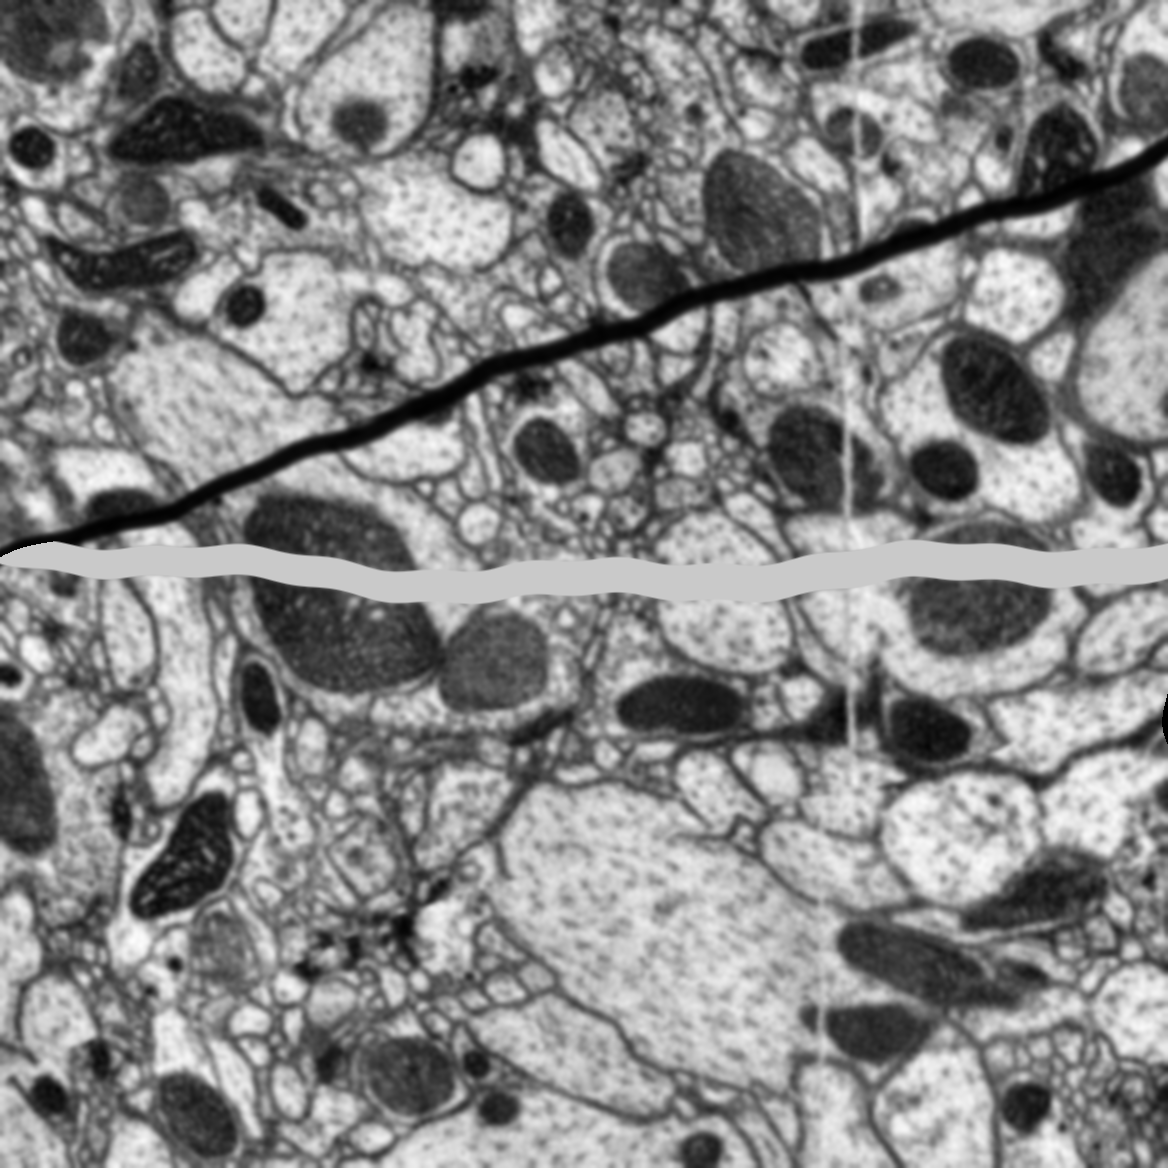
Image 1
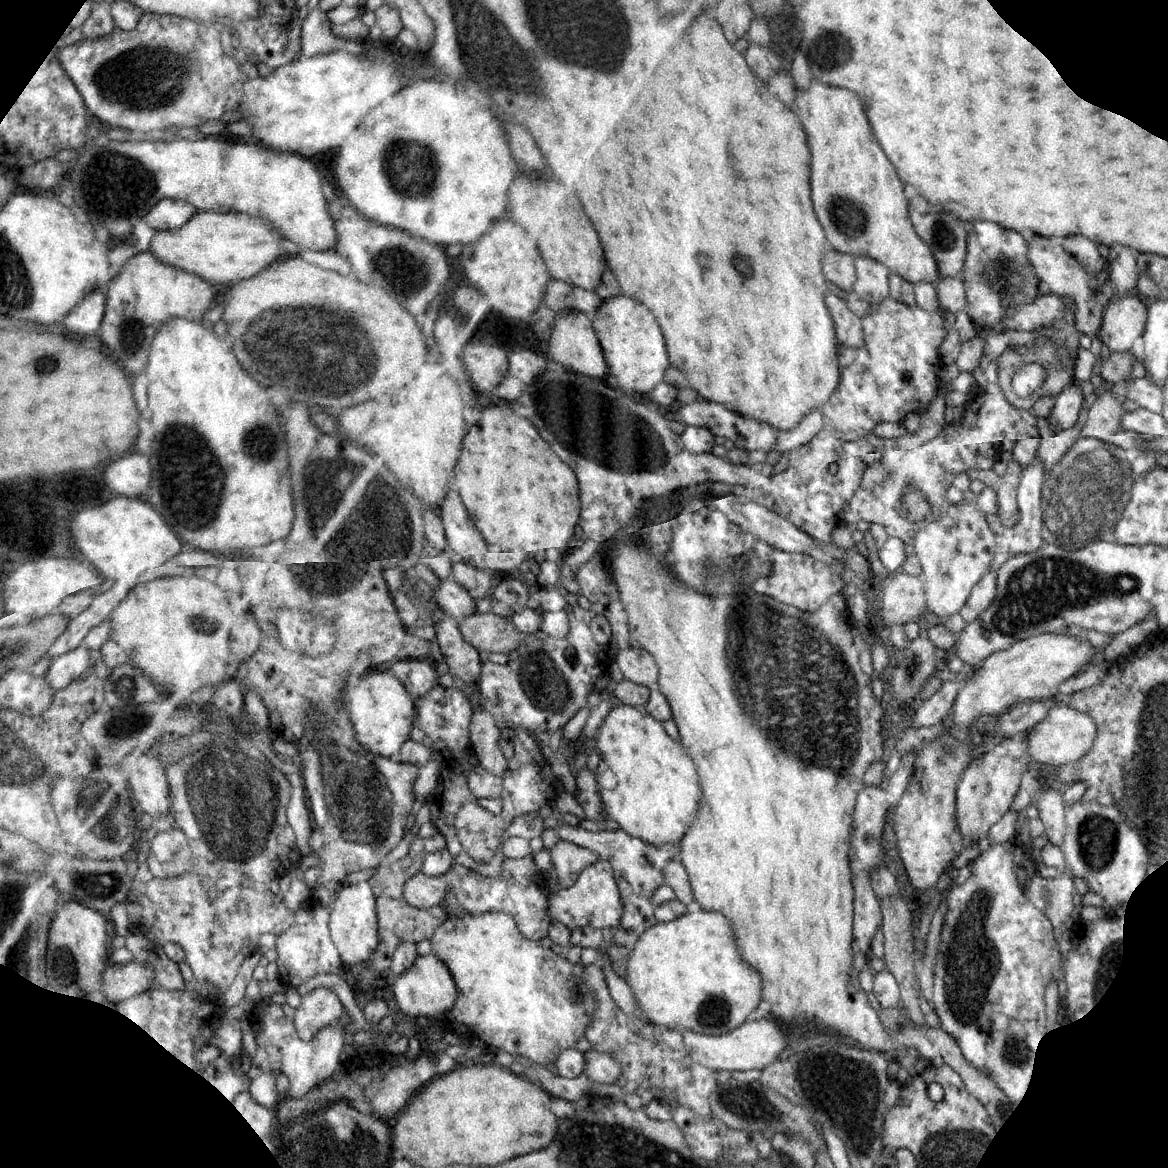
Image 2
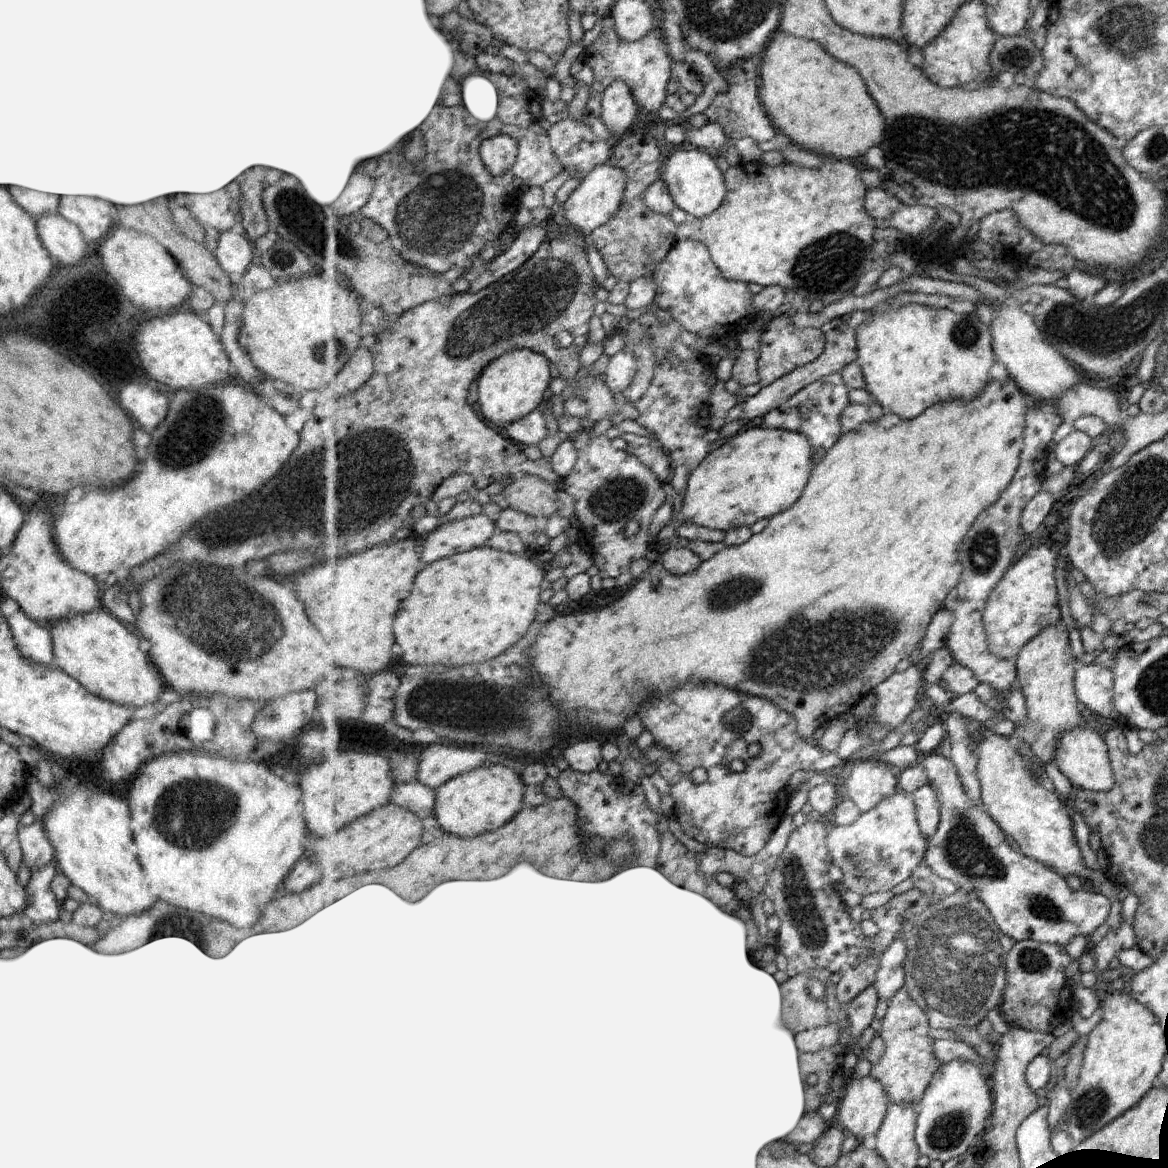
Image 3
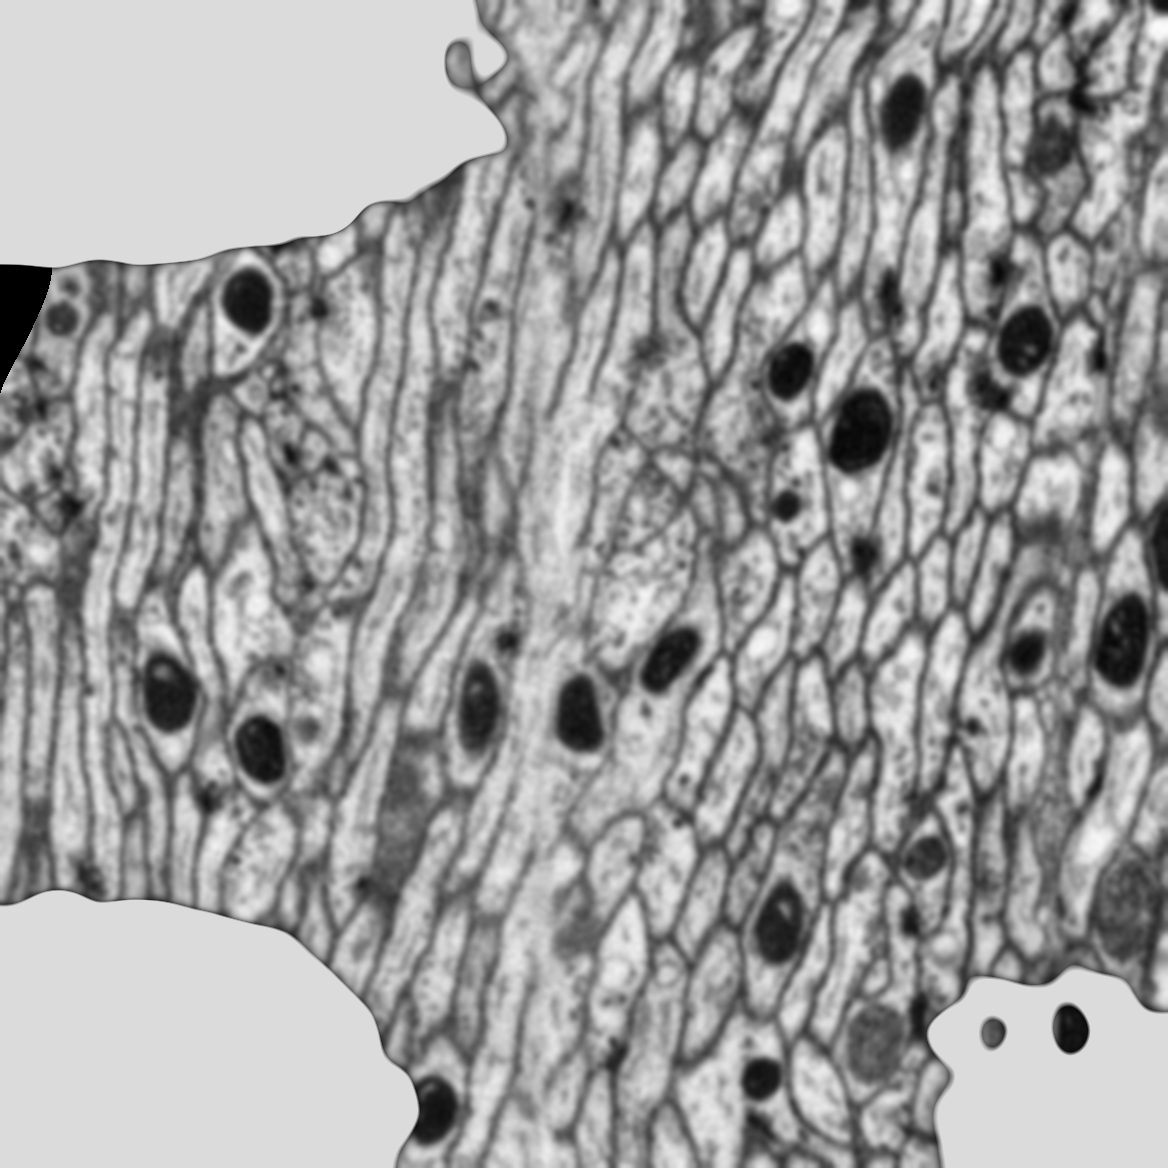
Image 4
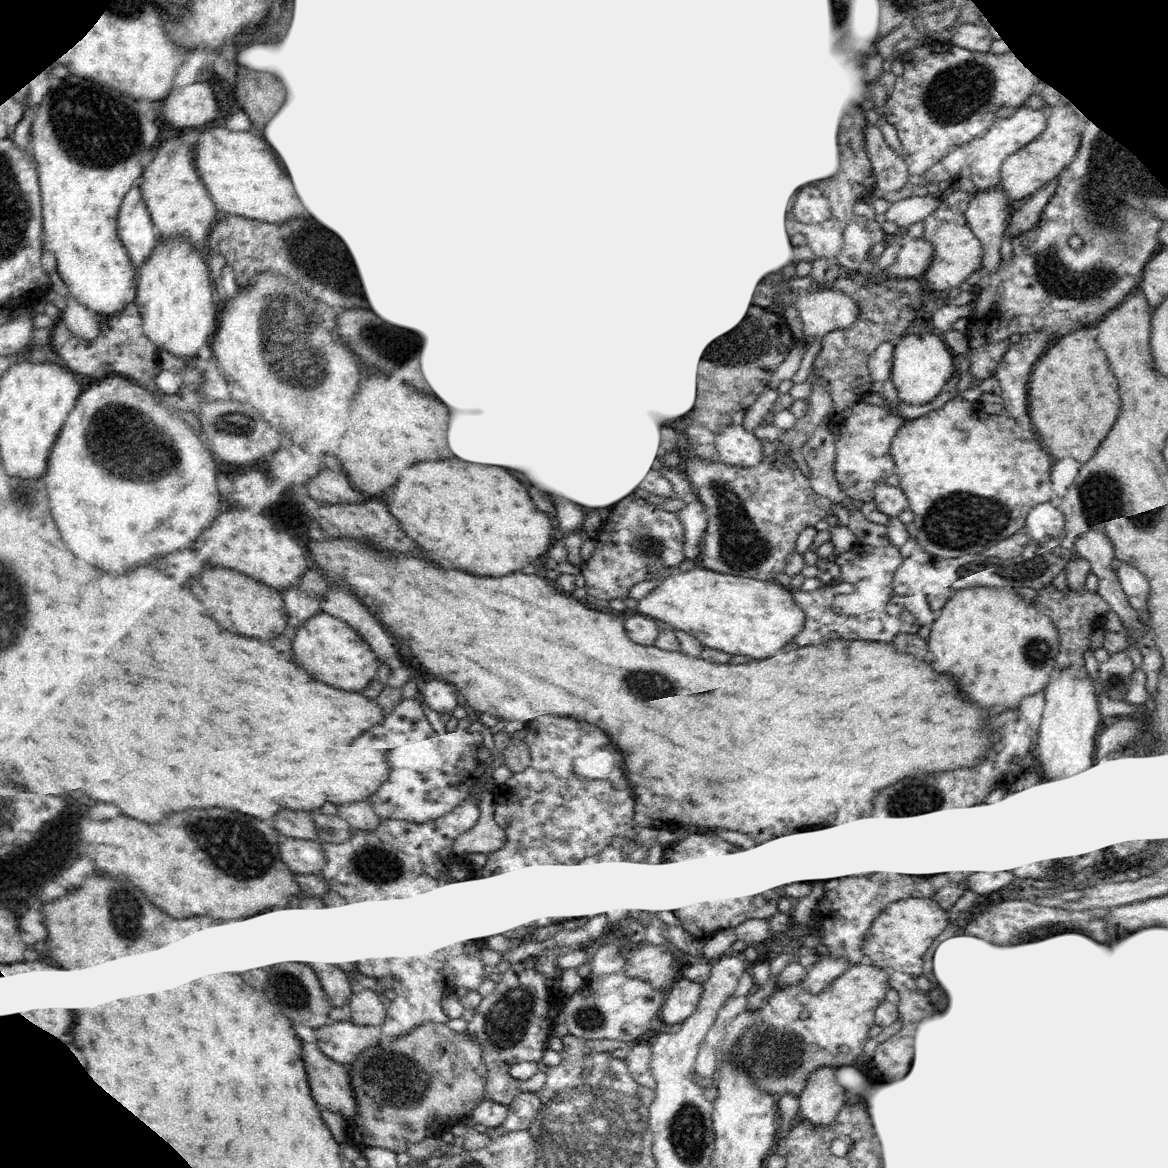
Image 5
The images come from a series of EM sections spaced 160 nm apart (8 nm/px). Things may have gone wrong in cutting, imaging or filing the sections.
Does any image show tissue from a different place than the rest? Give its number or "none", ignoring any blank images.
4

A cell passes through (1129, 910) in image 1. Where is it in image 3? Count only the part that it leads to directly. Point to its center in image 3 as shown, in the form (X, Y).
(37, 851)

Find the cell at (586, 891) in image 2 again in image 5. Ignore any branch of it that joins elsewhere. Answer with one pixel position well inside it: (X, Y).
(872, 572)

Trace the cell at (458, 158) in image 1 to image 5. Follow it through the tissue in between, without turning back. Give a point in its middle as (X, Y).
(924, 367)

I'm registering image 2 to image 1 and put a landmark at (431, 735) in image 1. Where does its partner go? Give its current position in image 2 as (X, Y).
(786, 555)

